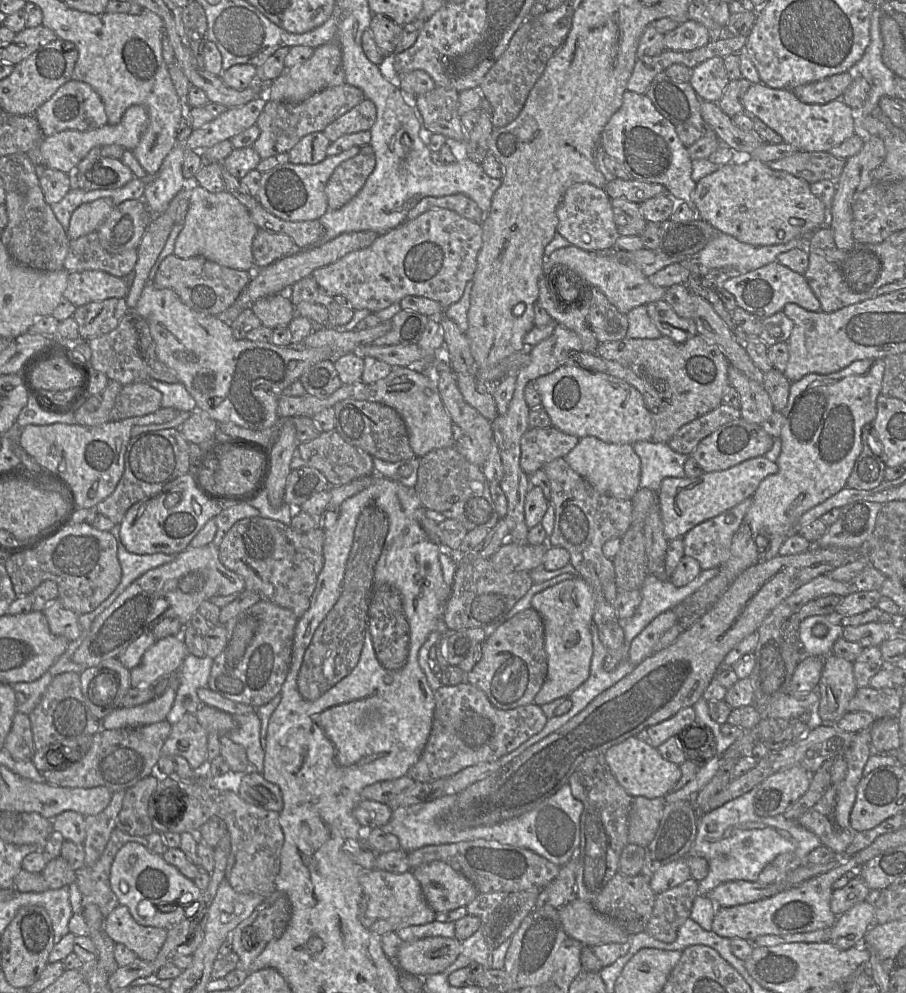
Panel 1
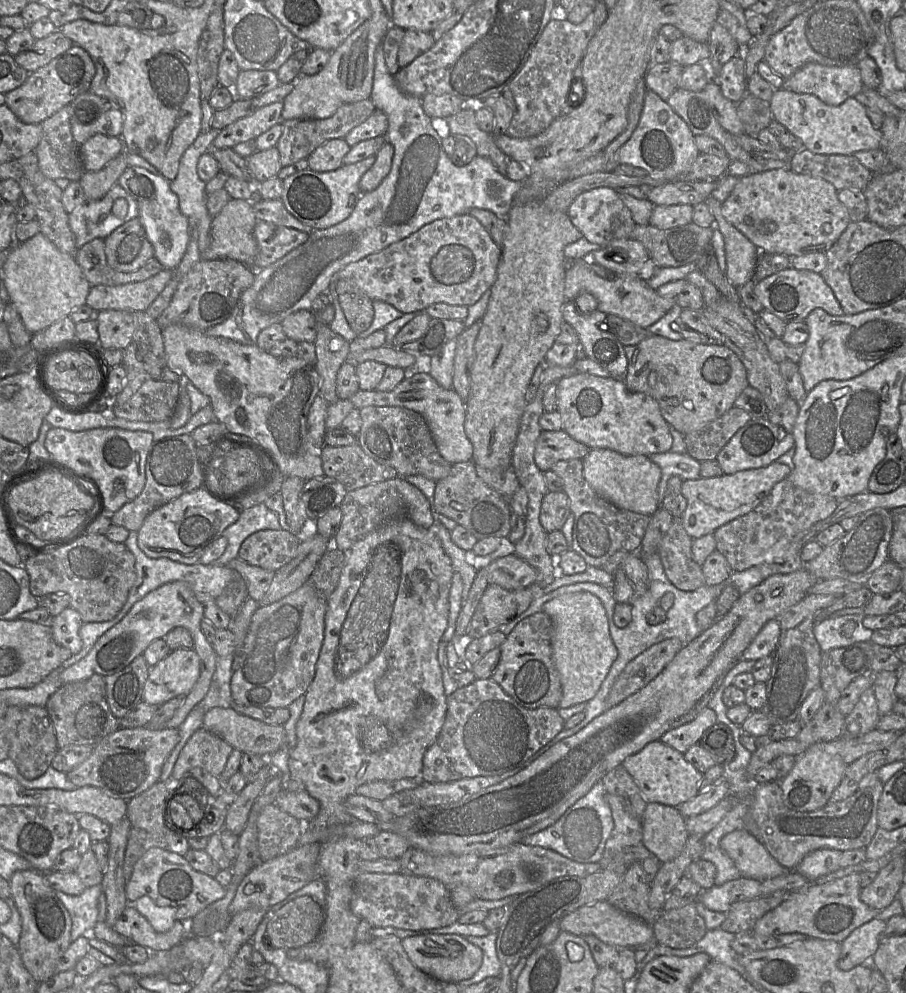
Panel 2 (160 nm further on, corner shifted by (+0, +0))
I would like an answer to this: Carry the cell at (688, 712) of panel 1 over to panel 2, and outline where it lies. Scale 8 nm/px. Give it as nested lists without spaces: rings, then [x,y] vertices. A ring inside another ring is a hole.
[[[706,707],[691,722],[667,731],[659,741],[684,754],[716,723],[719,723],[716,713]]]

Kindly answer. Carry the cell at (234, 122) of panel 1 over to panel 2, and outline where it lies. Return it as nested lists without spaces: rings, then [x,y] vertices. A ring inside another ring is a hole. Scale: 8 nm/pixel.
[[[282,102],[259,107],[252,114],[221,129],[212,146],[227,149],[241,142],[255,140],[259,135],[283,121],[282,111]]]

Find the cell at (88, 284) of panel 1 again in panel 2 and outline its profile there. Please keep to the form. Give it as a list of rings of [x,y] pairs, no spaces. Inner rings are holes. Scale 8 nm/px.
[[[163,269],[141,282],[118,286],[93,286],[90,288],[85,305],[97,312],[103,310],[145,312],[173,277],[173,271]]]

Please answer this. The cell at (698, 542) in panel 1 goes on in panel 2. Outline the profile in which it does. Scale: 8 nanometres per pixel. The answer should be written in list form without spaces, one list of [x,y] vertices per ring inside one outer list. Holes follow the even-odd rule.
[[[783,479],[782,481],[776,483],[770,493],[764,498],[764,500],[757,505],[753,510],[748,512],[745,515],[742,515],[740,517],[737,517],[730,522],[720,526],[713,532],[713,536],[716,540],[716,551],[720,552],[725,556],[725,558],[728,561],[728,564],[732,571],[738,572],[738,571],[744,571],[746,569],[749,569],[753,566],[758,566],[760,564],[764,563],[772,563],[774,560],[778,557],[782,557],[785,555],[787,550],[796,542],[798,542],[804,535],[804,531],[808,530],[812,525],[815,523],[829,517],[837,508],[838,501],[842,499],[835,499],[834,497],[822,495],[818,493],[809,492],[807,490],[804,490],[796,485],[794,485],[789,479]]]

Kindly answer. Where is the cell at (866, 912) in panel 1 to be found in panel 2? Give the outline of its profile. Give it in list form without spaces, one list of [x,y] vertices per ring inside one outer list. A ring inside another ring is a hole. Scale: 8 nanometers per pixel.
[[[875,917],[853,930],[840,944],[841,953],[838,967],[851,970],[857,965],[870,963],[880,940],[884,936],[886,922]]]

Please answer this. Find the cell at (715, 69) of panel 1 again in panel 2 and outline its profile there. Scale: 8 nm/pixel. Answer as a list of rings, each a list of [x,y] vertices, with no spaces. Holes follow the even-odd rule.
[[[736,56],[725,63],[711,81],[719,84],[727,99],[738,103],[748,93],[747,79],[745,59]]]

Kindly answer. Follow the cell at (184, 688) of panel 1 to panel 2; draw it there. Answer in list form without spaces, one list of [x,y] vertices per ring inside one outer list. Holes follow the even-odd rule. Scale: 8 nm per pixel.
[[[234,654],[218,657],[216,671],[213,675],[209,690],[198,703],[199,708],[205,711],[221,706],[229,708],[234,703],[231,693],[231,678],[233,674]]]

